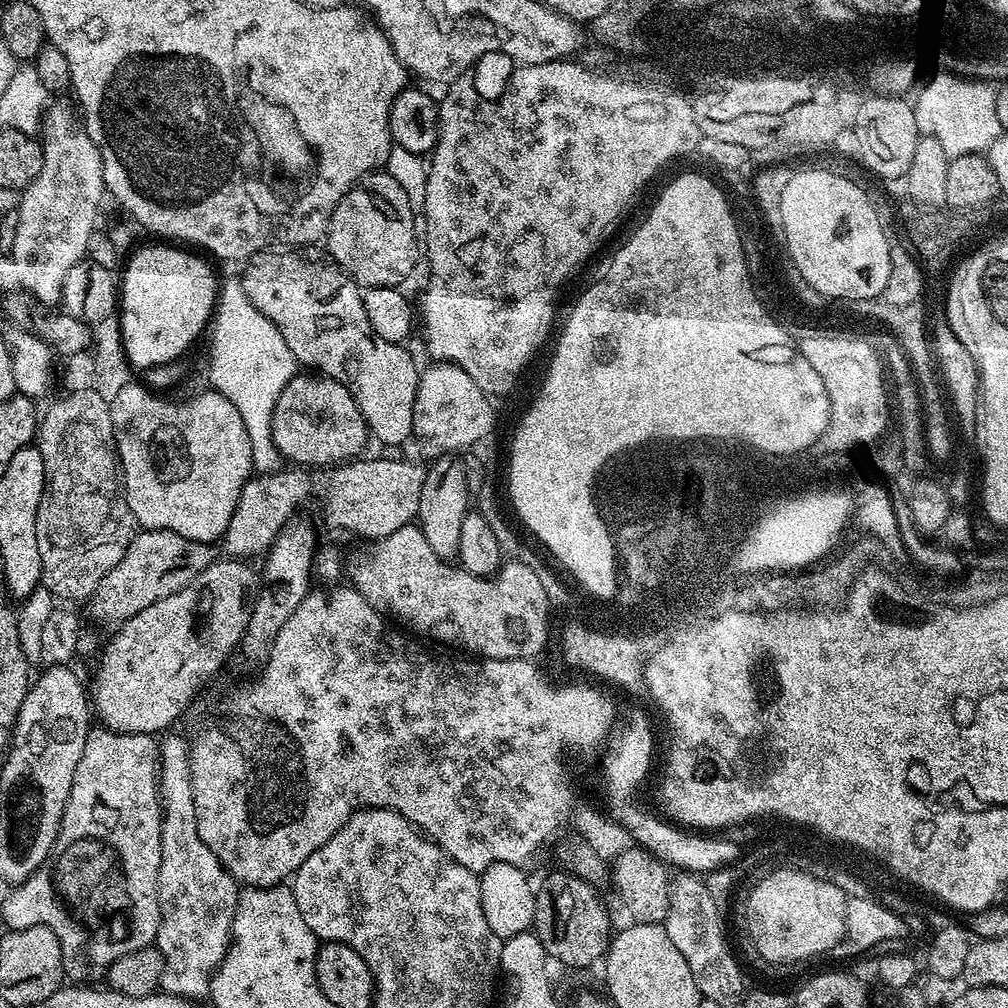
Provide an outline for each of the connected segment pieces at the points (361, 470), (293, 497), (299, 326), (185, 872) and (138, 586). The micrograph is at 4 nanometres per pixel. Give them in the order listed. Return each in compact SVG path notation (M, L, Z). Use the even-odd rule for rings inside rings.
M364 459L345 463L329 478L324 488L324 520L332 528L345 528L356 536L376 540L417 519L426 468L408 460Z
M300 466L289 467L289 472L277 470L267 474L253 475L242 490L238 506L230 518L230 526L226 533L228 552L232 556L256 556L267 553L274 538L296 512L308 500L312 492L312 480L305 469ZM260 552L260 553L259 553Z
M308 246L303 250L265 250L257 252L251 260L243 265L242 283L246 298L258 311L286 338L290 354L294 354L297 365L306 367L313 373L337 380L354 398L358 410L364 415L364 422L375 426L379 420L388 420L396 416L396 428L375 429L374 436L384 444L404 444L413 439L414 402L420 381L420 372L407 352L407 347L386 342L370 330L370 318L366 318L366 306L361 285L357 284L335 260L329 258L319 247Z
M165 735L159 741L160 750L160 775L158 783L160 785L160 825L162 826L162 866L158 874L158 894L160 895L160 925L158 926L158 934L156 935L154 946L162 954L164 959L164 973L160 979L159 991L169 992L171 996L184 996L187 1000L203 1001L209 995L210 985L213 975L217 968L224 960L224 955L228 953L228 946L232 939L232 920L236 916L236 906L238 903L238 885L236 879L227 872L222 866L222 862L218 862L218 858L210 846L206 846L206 842L202 842L202 838L198 838L198 822L194 814L194 794L192 793L192 775L190 774L190 766L188 765L189 741L184 740L180 736Z
M137 531L126 554L122 554L122 562L106 573L87 598L89 618L123 622L146 610L146 606L154 606L154 602L170 598L170 594L189 587L195 581L192 579L211 562L212 551L207 544L198 544L173 532Z

